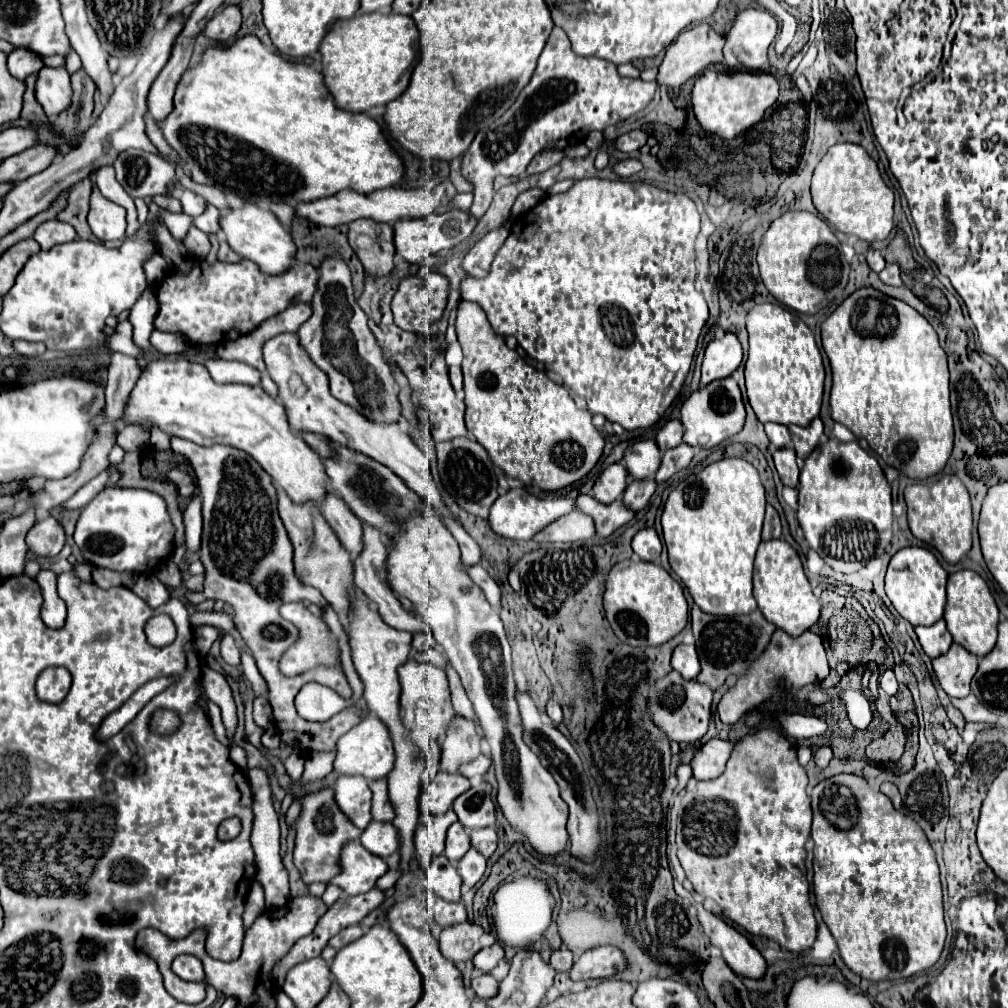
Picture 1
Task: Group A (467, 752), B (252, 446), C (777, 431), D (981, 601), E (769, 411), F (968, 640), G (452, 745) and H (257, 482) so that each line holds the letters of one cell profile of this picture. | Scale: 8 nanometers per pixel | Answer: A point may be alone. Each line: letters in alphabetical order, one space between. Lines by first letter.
A G
B
C
D F
E
H

